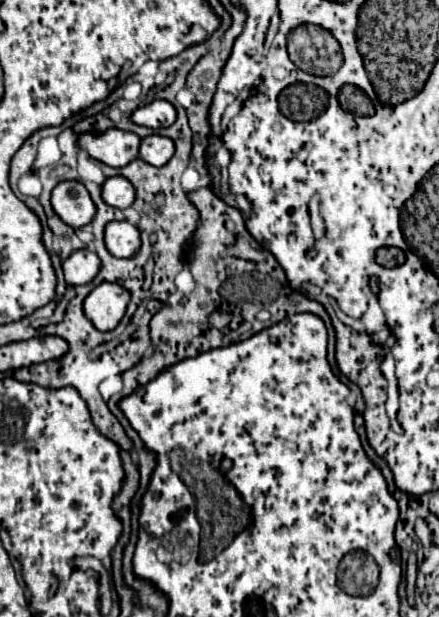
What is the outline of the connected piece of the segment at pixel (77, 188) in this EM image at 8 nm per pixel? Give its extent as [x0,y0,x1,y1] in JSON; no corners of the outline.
[52,181,96,229]

